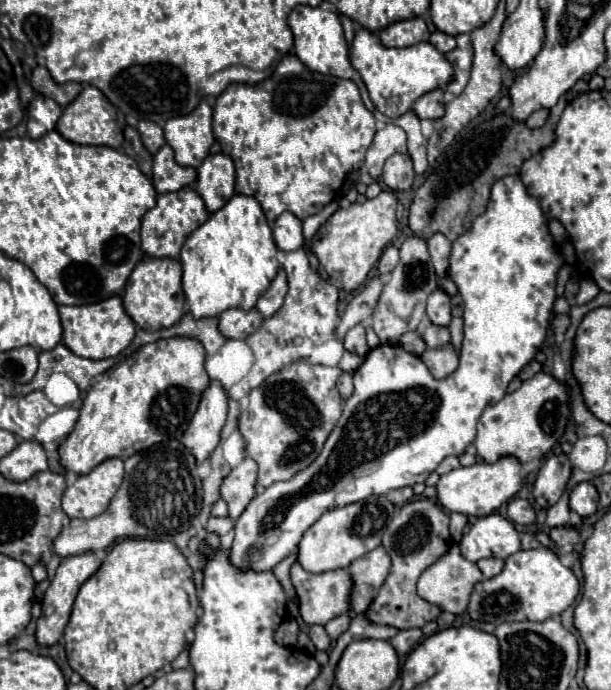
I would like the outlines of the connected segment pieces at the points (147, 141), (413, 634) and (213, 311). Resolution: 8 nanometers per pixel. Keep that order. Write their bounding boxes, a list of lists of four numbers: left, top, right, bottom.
[[139,122,165,154],[389,628,421,654],[179,194,279,318]]

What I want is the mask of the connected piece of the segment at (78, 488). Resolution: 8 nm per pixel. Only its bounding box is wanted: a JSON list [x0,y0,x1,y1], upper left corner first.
[63,458,123,518]

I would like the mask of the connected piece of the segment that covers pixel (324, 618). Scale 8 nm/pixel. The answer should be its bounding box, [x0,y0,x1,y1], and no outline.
[291,562,351,624]

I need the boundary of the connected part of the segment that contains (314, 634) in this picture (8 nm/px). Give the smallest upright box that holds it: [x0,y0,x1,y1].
[309,626,331,650]

